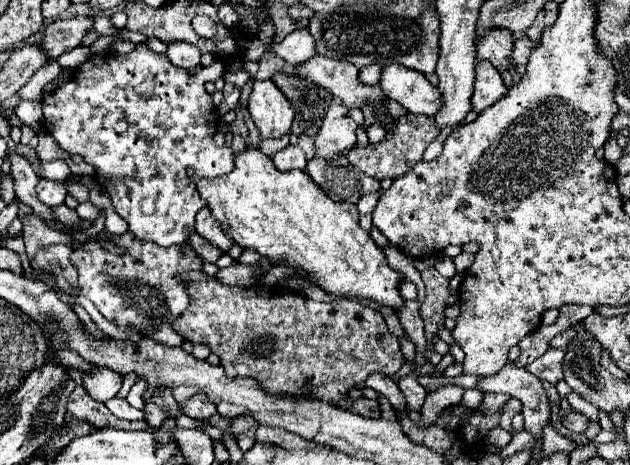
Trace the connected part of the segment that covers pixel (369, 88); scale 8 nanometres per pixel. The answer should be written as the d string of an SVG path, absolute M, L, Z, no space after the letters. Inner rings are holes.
M314 55L312 59L308 59L308 61L304 61L304 63L300 63L300 65L296 67L294 77L300 77L300 79L304 77L306 81L310 81L310 83L314 83L314 85L318 85L318 87L328 89L334 97L338 97L338 99L340 99L346 107L350 107L350 109L352 109L352 107L362 109L364 105L370 105L372 111L374 111L374 115L376 115L376 119L382 123L382 129L384 129L386 133L392 133L392 131L394 131L396 119L388 115L388 109L386 109L388 97L386 97L386 93L382 93L382 87L380 87L378 83L376 83L376 85L362 84L360 79L358 79L358 67L354 67L352 63L328 59L328 57L324 57L324 55Z

